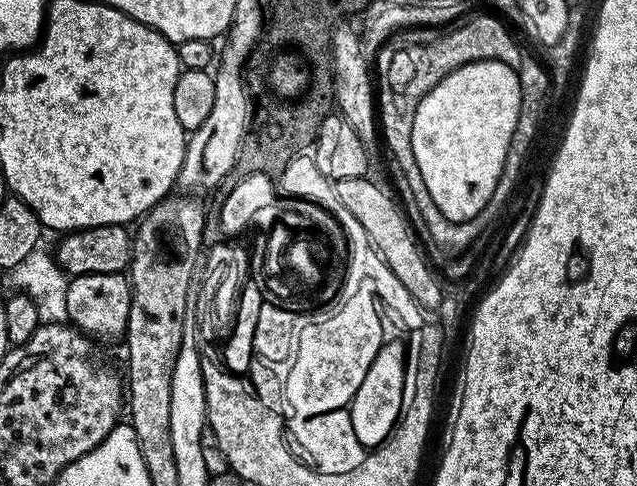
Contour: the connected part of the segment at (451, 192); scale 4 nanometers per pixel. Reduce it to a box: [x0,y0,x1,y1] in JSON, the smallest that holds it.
[413,60,520,220]

